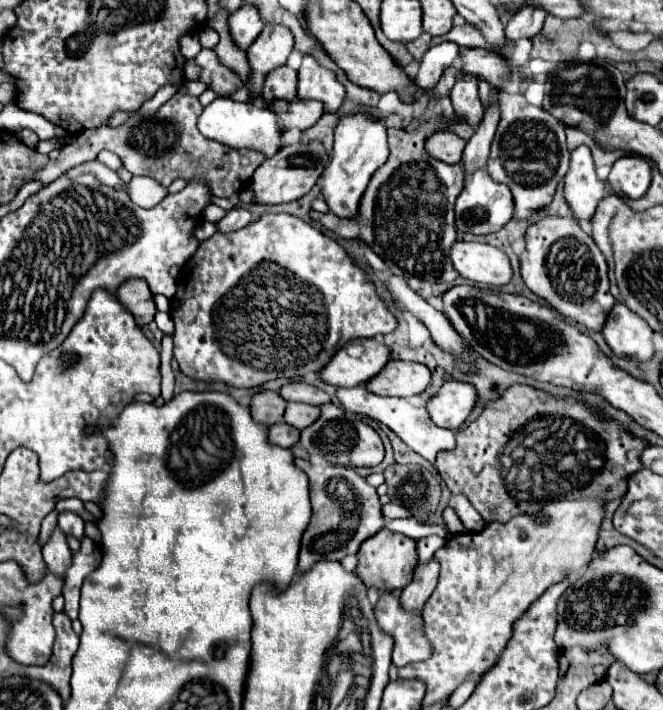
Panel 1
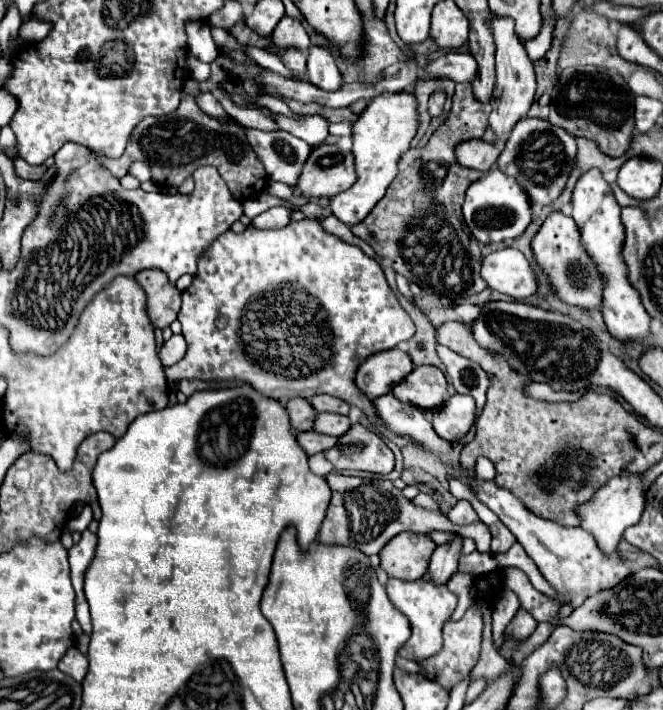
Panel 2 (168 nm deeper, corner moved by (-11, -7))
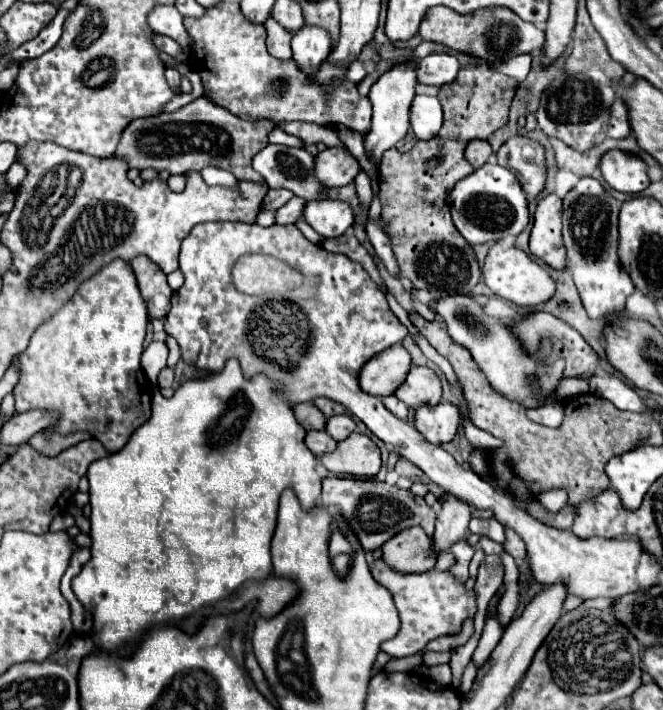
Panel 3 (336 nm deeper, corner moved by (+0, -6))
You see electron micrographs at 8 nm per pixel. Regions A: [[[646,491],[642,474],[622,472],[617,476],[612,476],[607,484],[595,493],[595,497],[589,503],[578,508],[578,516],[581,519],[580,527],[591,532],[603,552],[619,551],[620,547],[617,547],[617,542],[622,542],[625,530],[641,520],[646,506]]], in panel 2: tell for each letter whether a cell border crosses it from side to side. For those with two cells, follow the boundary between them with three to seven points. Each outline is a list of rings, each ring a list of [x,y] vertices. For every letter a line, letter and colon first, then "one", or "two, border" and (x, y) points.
A: one

